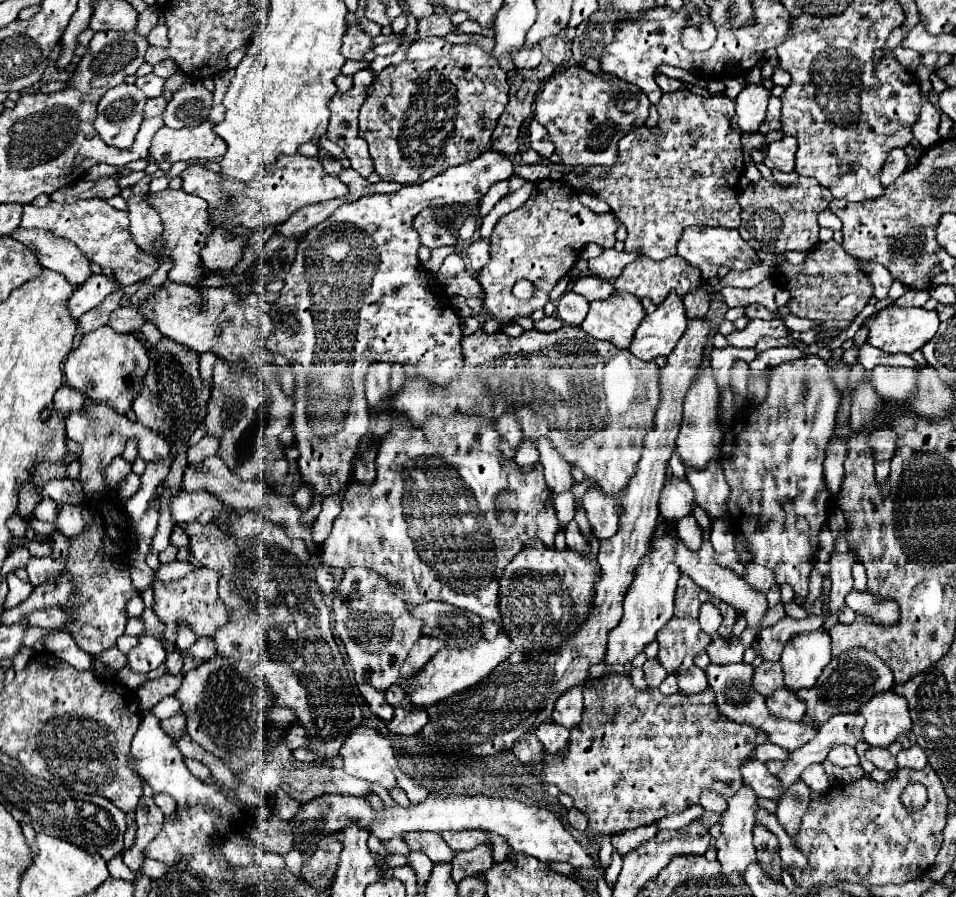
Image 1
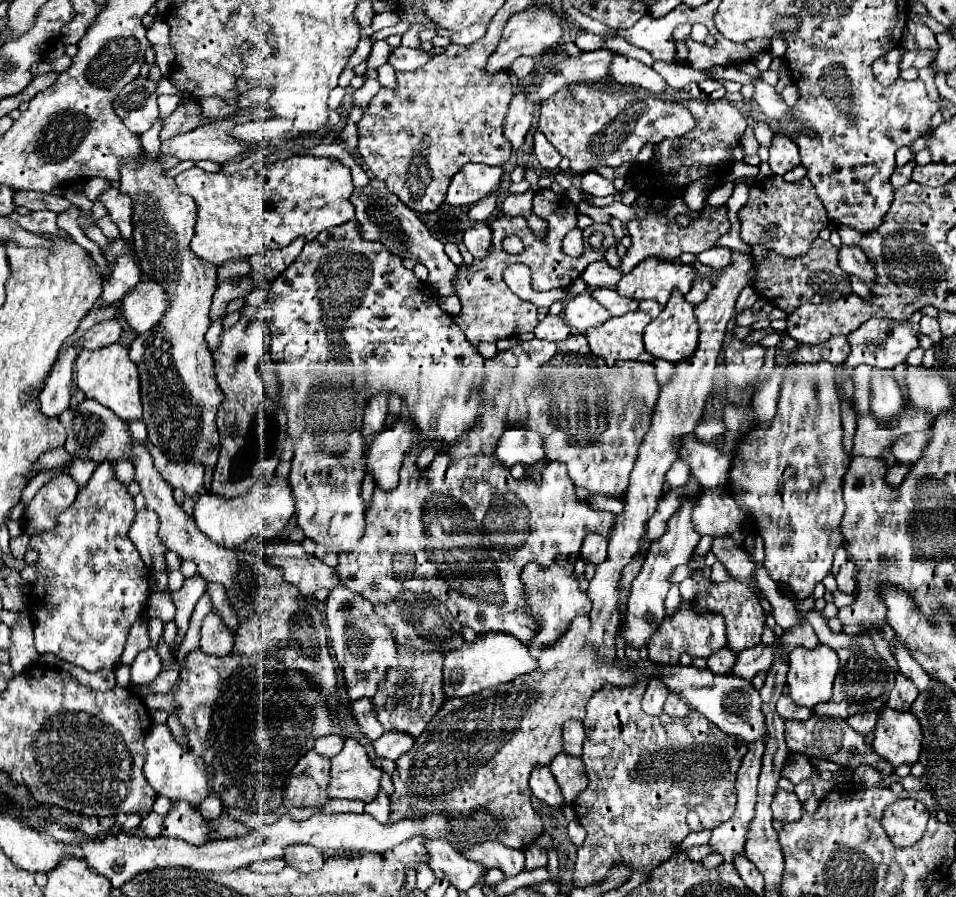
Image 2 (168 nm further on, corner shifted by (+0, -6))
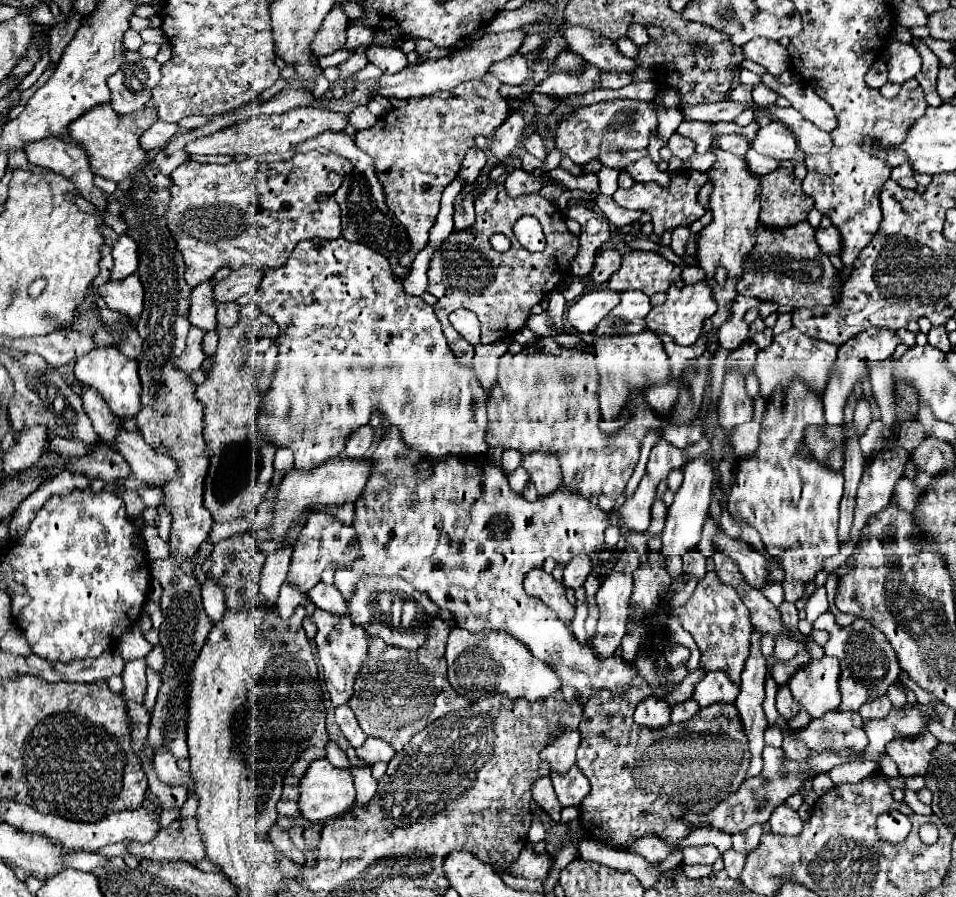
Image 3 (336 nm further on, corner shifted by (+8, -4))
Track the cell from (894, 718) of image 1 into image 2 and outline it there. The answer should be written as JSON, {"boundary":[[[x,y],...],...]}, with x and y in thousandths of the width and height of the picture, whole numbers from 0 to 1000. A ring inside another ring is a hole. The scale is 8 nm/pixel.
{"boundary":[[[926,788],[913,813],[913,835],[934,855],[955,853],[963,842],[963,810],[953,793],[936,793]]]}

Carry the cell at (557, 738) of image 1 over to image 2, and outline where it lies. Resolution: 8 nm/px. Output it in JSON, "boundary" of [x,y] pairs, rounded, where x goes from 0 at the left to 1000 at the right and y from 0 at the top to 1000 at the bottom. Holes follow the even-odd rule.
{"boundary":[[[585,839],[578,846],[574,857],[581,864],[581,868],[589,882],[591,895],[597,897],[601,893],[601,889],[608,882],[612,882],[612,877],[614,877],[614,862],[612,862],[610,848],[606,844],[595,844],[591,839]]]}

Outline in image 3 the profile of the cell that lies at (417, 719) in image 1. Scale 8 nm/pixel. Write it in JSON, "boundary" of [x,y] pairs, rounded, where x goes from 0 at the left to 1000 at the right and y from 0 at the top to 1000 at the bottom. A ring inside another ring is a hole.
{"boundary":[[[384,822],[384,826],[380,828],[380,833],[373,835],[373,842],[378,846],[382,846],[384,851],[394,851],[394,848],[407,848],[411,842],[413,842],[413,835],[405,828],[405,826],[399,826],[399,824],[392,824],[392,822]]]}

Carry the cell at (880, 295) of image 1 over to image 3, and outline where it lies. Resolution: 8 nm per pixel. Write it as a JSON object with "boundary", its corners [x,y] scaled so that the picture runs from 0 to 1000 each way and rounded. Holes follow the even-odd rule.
{"boundary":[[[869,251],[865,258],[855,258],[853,264],[855,264],[855,271],[857,271],[859,280],[865,287],[880,282],[880,278],[882,278],[882,273],[880,273],[880,260],[878,260],[878,255],[873,255],[873,251]]]}

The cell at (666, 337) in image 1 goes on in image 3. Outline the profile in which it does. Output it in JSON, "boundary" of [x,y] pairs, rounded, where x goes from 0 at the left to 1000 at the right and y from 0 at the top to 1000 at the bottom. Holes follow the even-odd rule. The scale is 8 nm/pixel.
{"boundary":[[[737,313],[731,318],[717,318],[714,322],[702,318],[698,324],[698,336],[689,342],[683,342],[681,349],[677,351],[677,362],[687,365],[685,367],[687,373],[698,373],[710,385],[725,385],[733,373],[733,360],[740,353],[744,353],[748,344],[750,342],[748,336],[744,333],[744,322],[740,320]]]}

